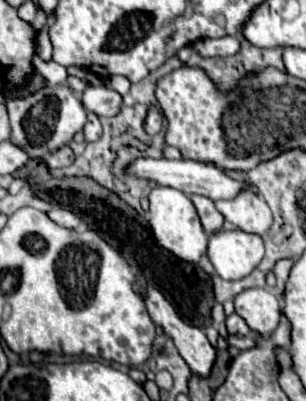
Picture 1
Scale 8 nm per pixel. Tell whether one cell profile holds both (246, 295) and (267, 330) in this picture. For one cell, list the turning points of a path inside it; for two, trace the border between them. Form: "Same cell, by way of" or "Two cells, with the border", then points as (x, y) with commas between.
Same cell, by way of (264, 329)

